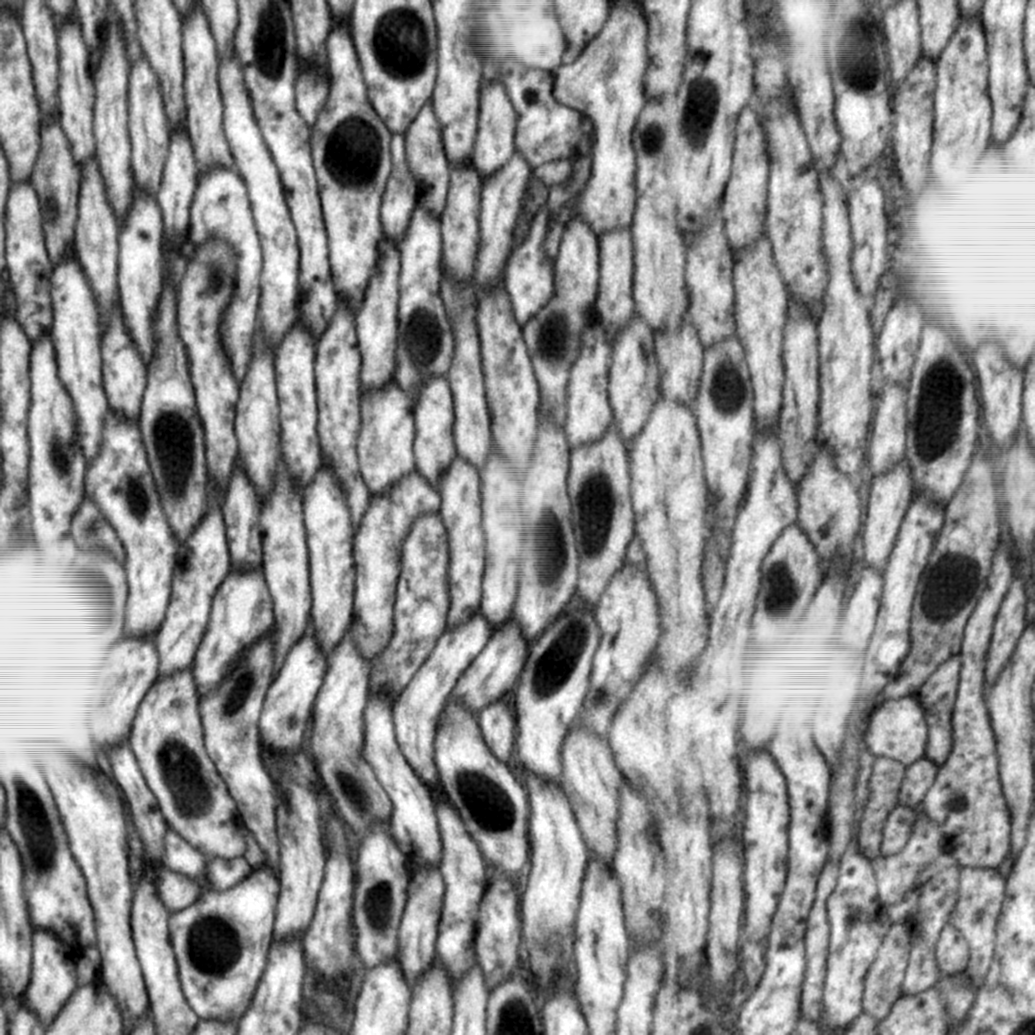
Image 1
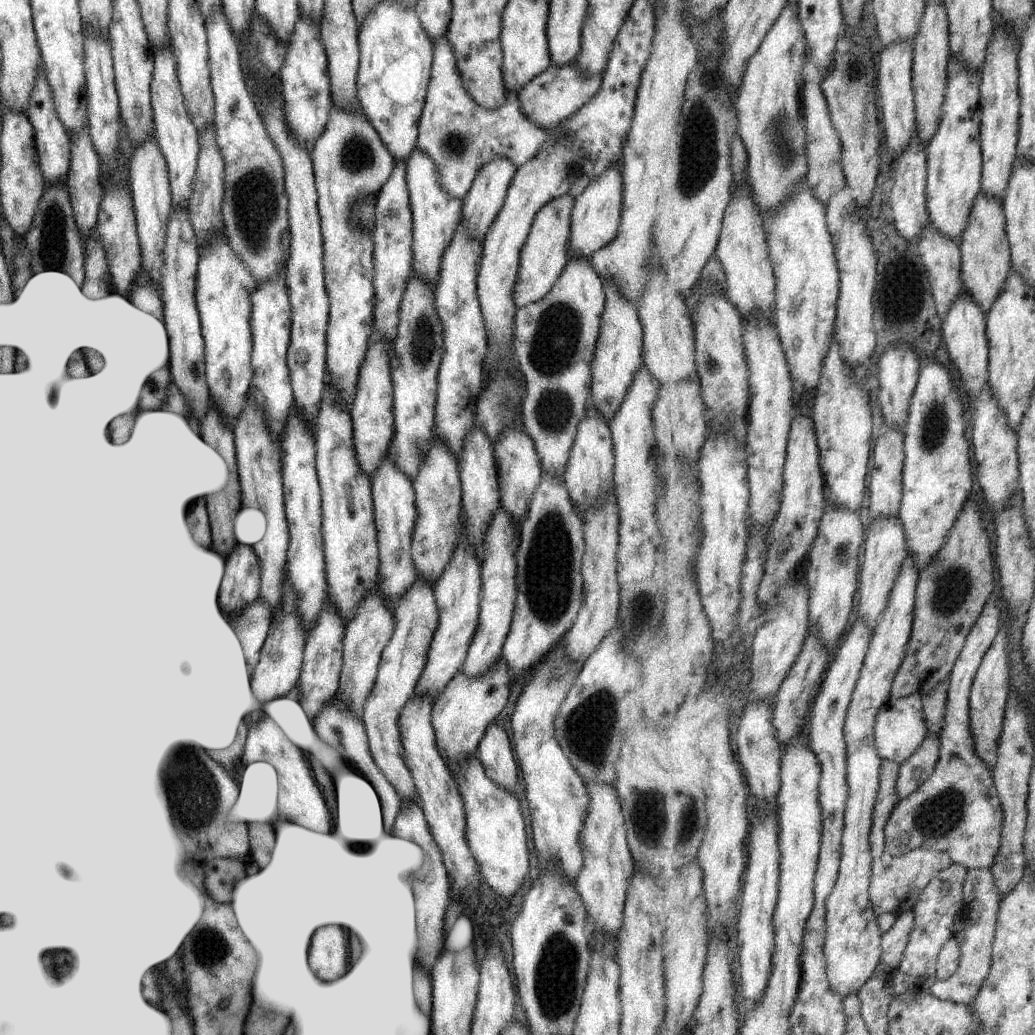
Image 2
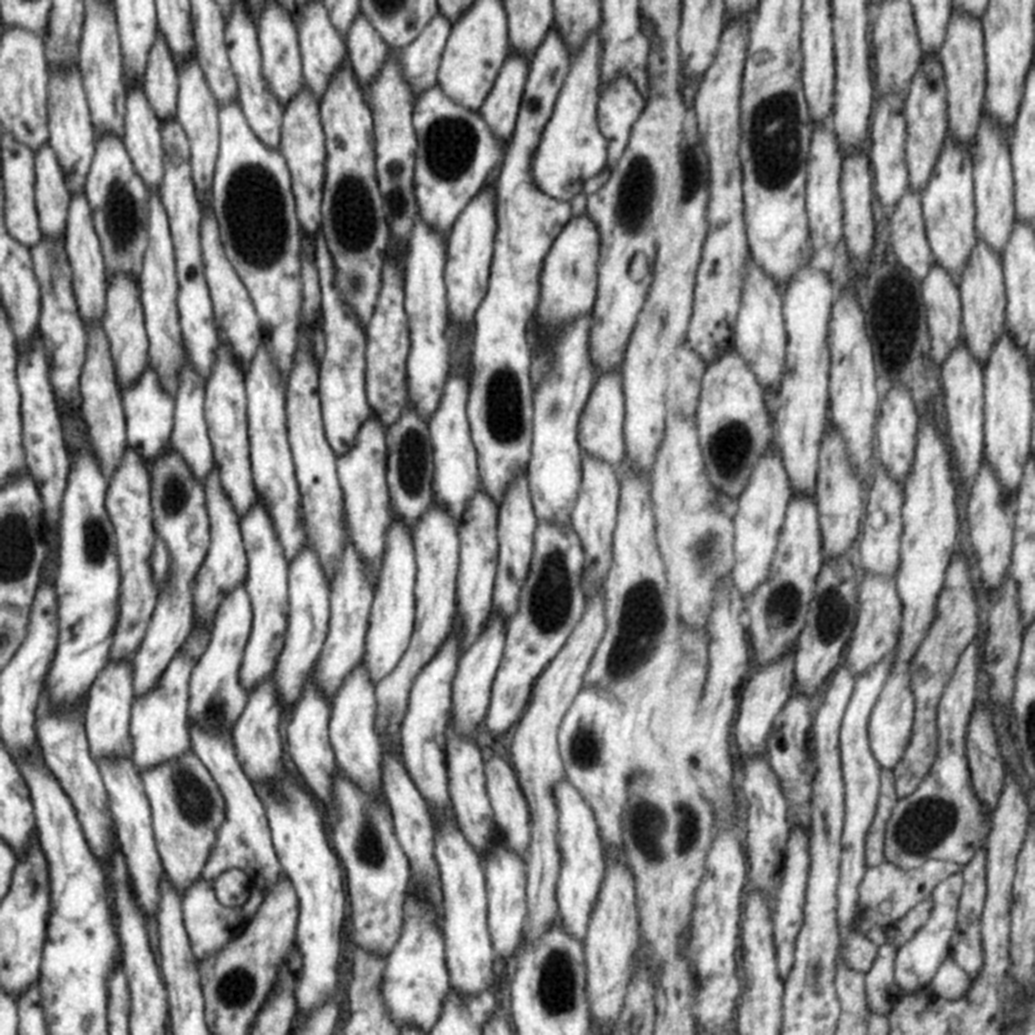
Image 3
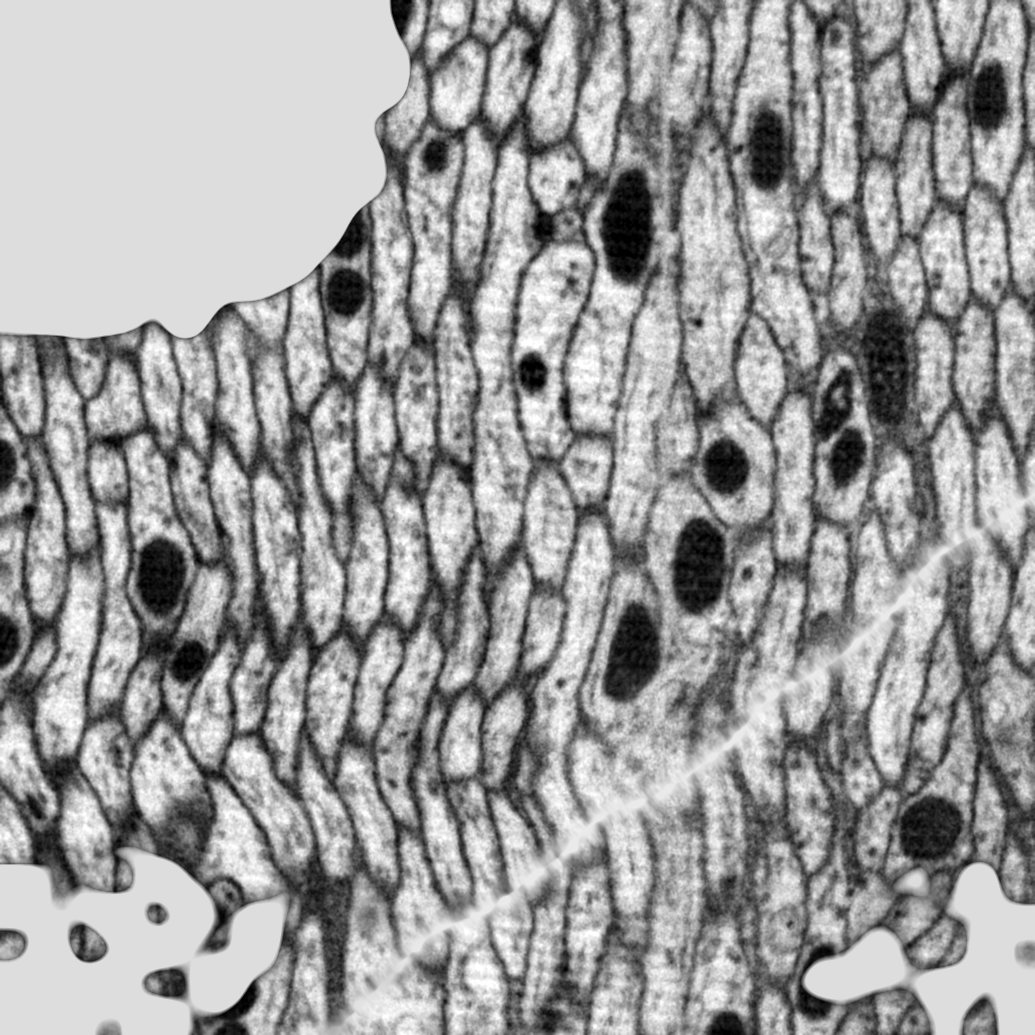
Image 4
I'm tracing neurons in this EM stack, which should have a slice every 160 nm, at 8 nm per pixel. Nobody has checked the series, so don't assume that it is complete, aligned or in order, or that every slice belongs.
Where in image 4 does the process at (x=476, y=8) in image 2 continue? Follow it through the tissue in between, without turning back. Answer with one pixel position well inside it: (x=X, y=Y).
(x=456, y=89)

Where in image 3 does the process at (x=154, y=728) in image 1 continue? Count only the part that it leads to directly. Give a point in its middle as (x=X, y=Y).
(x=186, y=806)

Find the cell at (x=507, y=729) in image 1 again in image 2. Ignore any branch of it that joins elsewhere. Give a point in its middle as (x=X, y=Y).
(x=495, y=751)

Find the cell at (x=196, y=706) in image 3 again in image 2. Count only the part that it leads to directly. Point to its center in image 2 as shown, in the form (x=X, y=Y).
(x=238, y=586)

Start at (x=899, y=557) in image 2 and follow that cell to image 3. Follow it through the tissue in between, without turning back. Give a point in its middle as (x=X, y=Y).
(x=879, y=629)

